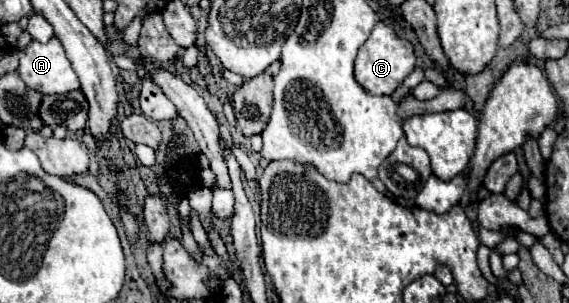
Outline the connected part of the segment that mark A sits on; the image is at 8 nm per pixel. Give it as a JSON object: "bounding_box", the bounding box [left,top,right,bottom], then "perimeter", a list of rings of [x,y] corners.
{"bounding_box":[19,37,81,95],"perimeter":[[[57,37],[47,43],[33,41],[19,55],[19,75],[29,85],[43,95],[69,93],[81,87],[67,53]]]}

